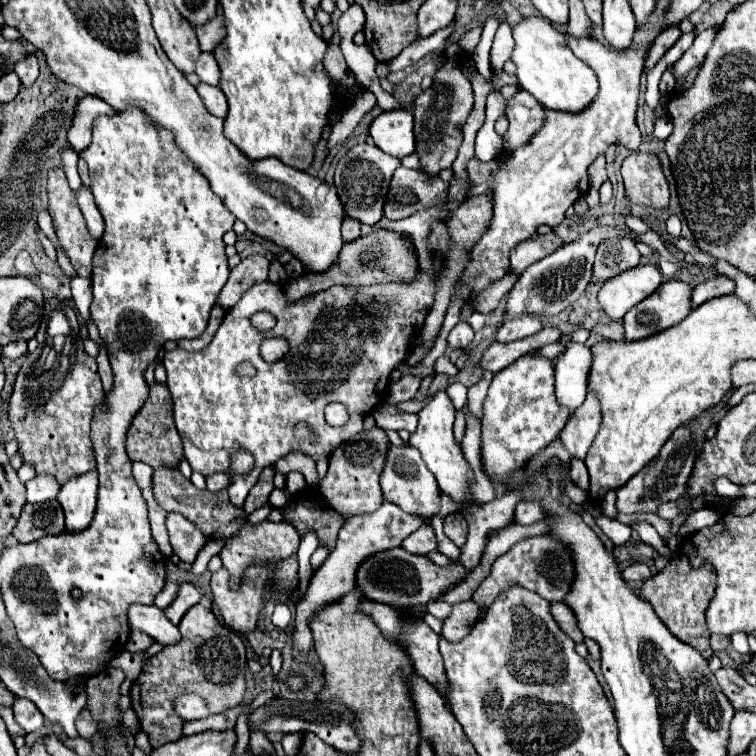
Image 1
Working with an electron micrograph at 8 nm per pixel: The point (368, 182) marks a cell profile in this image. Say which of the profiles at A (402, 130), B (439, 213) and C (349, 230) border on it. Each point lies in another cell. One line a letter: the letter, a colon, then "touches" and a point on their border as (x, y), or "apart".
A: touches (384, 151)
B: touches (372, 225)
C: touches (355, 218)

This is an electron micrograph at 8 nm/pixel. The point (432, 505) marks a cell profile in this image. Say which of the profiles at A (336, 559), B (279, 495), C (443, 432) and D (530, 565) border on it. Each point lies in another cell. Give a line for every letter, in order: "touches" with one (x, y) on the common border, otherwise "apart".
A: touches (406, 511)
B: apart
C: touches (426, 466)
D: apart

